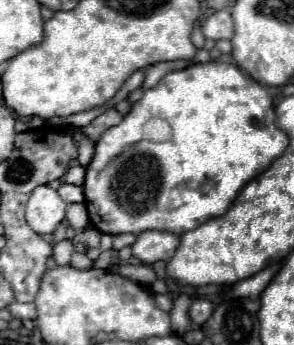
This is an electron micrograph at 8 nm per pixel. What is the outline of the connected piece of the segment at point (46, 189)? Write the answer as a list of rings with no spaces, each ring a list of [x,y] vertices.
[[[38,186],[26,204],[26,222],[36,234],[52,234],[66,216],[66,202],[50,186]]]

